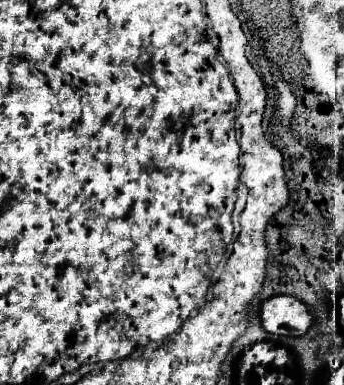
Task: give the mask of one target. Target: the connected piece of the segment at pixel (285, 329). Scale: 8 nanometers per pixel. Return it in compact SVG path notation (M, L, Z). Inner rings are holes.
M277 295L263 303L261 321L263 329L273 335L301 337L313 327L315 317L309 305L299 301L297 297Z

